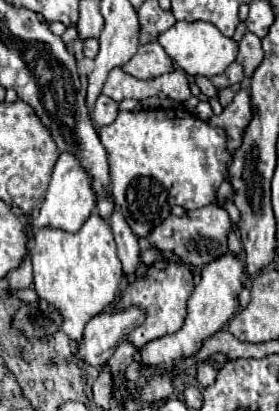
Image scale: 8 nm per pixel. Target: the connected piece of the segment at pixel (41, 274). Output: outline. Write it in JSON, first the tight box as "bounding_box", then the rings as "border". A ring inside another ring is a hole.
{"bounding_box":[30,213,122,341],"border":[[[92,213],[78,233],[60,229],[40,229],[30,245],[34,267],[34,287],[42,301],[54,305],[62,317],[62,331],[80,341],[84,325],[106,307],[116,303],[118,287],[122,283],[122,265],[116,255],[116,243],[110,225]]]}

